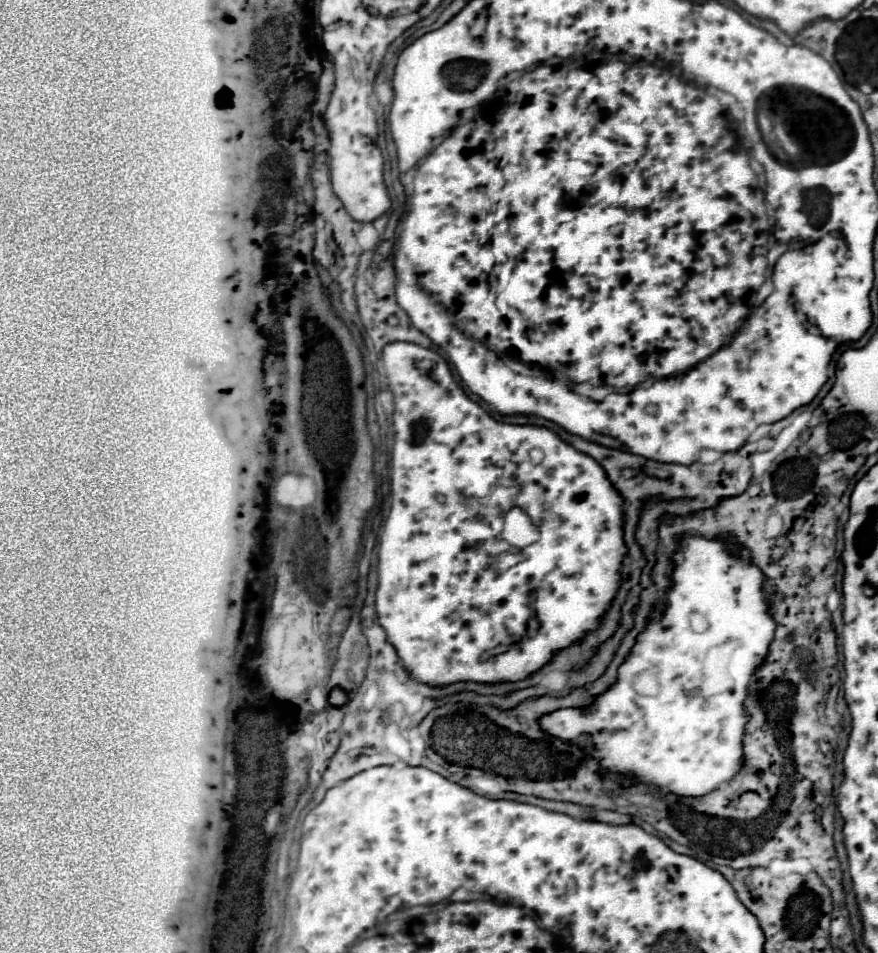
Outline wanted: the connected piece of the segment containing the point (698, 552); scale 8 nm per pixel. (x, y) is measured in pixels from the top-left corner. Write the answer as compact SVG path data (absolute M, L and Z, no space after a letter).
M688 537L684 539L684 547L674 555L674 559L676 559L676 569L674 569L672 589L666 597L666 613L658 623L650 623L650 627L638 637L638 643L632 649L630 657L618 669L618 683L608 693L600 695L590 709L554 711L552 715L544 715L540 723L542 723L542 729L548 731L550 735L558 735L568 741L578 741L582 747L590 745L588 751L592 751L594 757L602 757L602 765L606 765L606 769L614 769L614 773L618 773L626 785L630 781L646 781L656 787L666 787L676 795L706 795L712 789L720 787L720 783L730 781L742 769L742 743L740 743L742 737L738 737L738 733L744 733L744 723L748 721L748 717L744 717L742 701L746 697L746 691L754 677L756 667L762 663L762 657L766 657L766 649L774 637L776 625L774 625L774 619L766 613L766 595L762 591L764 577L760 569L750 563L750 555L746 553L746 549L740 551L740 557L732 557L720 541Z

